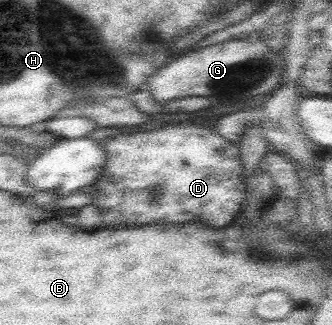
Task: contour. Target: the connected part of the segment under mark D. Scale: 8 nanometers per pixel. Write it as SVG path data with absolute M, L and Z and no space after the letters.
M168 124L151 132L117 134L107 138L104 147L106 163L92 184L95 189L93 203L102 214L103 227L174 225L201 221L212 229L223 228L238 214L246 197L238 148L215 130L193 124Z

